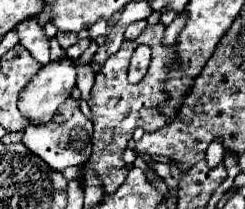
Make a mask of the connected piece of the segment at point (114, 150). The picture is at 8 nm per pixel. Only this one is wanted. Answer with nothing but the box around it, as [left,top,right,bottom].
[87,23,175,193]

